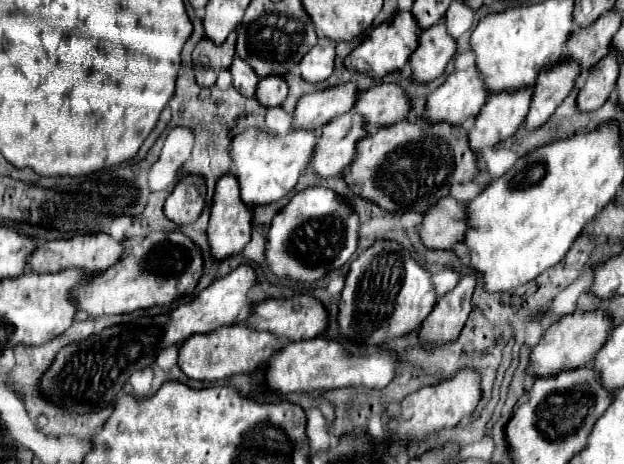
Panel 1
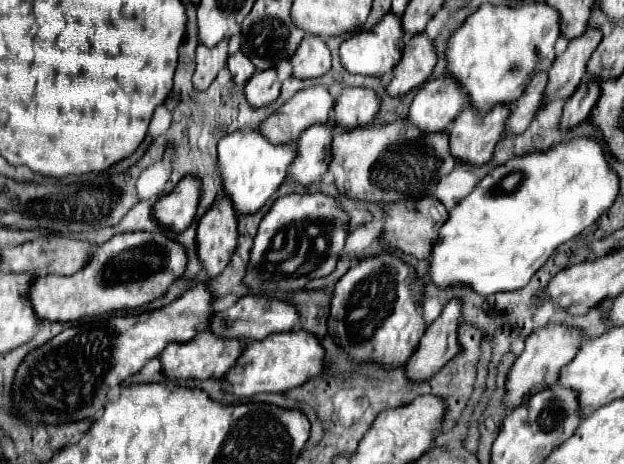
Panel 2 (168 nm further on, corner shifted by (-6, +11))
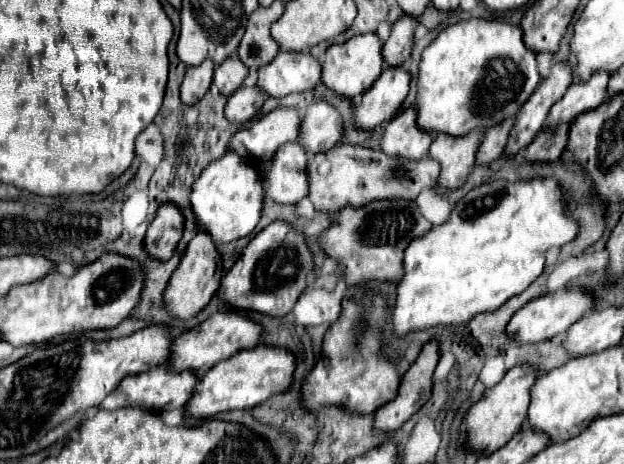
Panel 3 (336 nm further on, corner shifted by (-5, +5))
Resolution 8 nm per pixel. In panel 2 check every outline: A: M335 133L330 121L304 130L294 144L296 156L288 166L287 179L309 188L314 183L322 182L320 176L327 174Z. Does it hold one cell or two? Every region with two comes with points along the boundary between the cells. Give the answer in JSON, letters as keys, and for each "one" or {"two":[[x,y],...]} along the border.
{"A":"one"}

